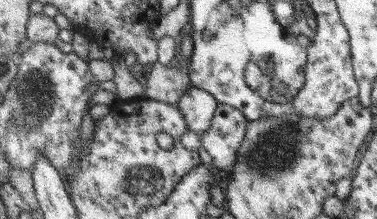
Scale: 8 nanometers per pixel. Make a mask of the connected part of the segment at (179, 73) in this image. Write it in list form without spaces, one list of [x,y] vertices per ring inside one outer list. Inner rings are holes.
[[[185,31],[181,40],[180,60],[174,68],[165,68],[158,62],[152,65],[149,76],[146,79],[146,92],[144,98],[178,105],[182,94],[192,88],[190,79],[191,60],[194,53],[194,38]]]

